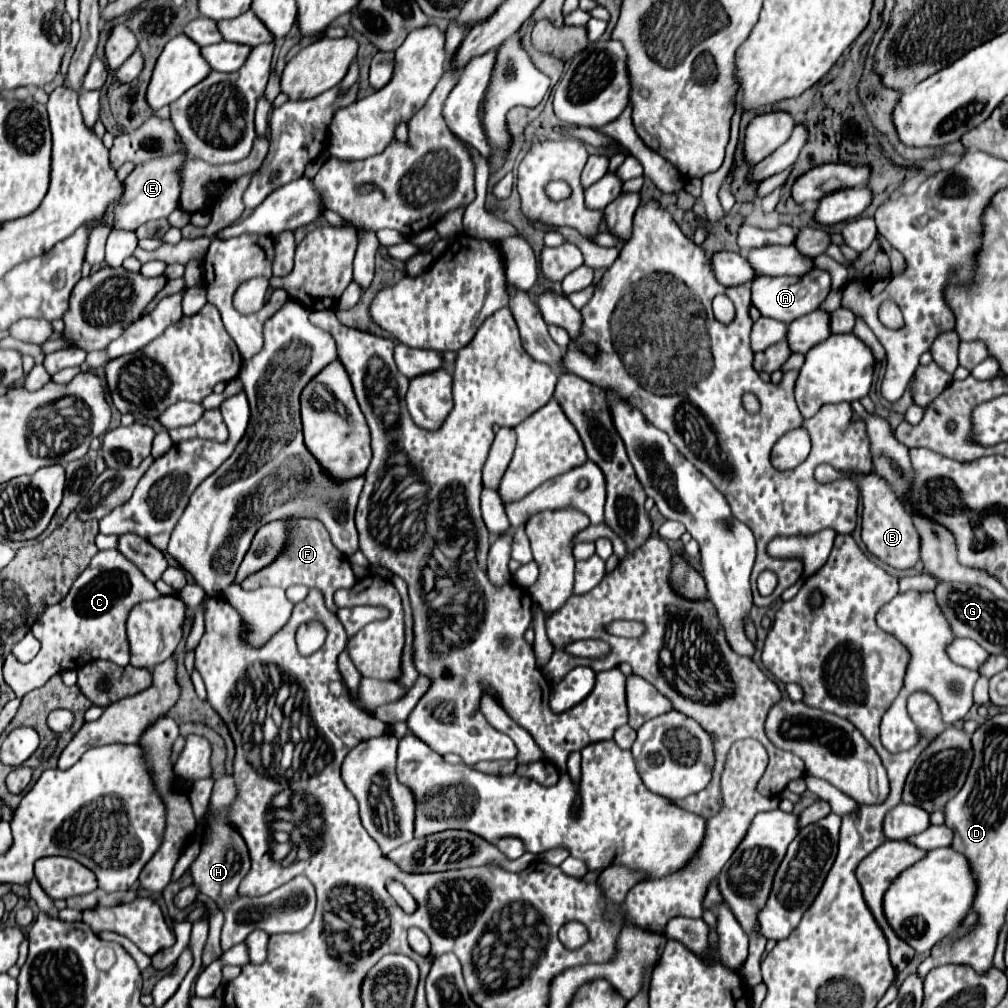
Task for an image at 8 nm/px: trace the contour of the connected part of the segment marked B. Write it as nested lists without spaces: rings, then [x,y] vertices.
[[[869,472],[869,474],[855,474],[853,482],[857,484],[863,500],[863,514],[861,514],[861,524],[863,524],[863,542],[871,554],[875,554],[881,562],[893,566],[893,568],[911,568],[919,562],[919,534],[903,508],[903,504],[895,498],[893,490],[889,484]]]

